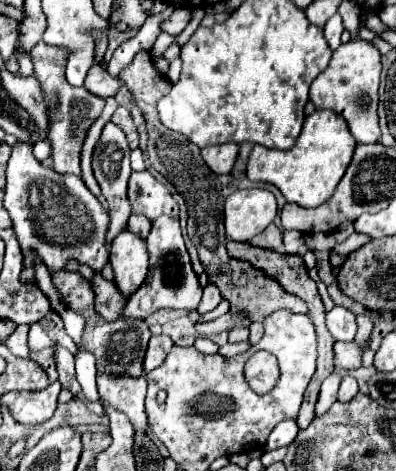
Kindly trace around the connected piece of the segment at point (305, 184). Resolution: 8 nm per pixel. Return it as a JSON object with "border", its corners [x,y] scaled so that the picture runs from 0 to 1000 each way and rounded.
{"border":[[[798,234],[773,246],[753,301],[737,318],[682,318],[672,310],[641,310],[626,335],[626,378],[641,386],[692,391],[727,429],[758,437],[808,437],[828,425],[869,374],[899,297],[889,293],[874,259],[838,234]]]}

